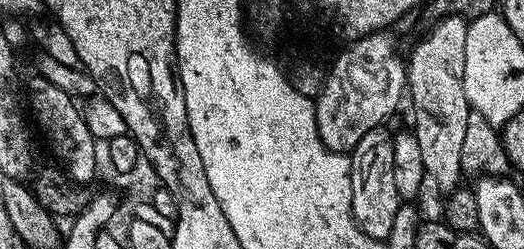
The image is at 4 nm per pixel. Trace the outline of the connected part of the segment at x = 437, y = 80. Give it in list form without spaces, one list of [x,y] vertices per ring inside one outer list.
[[[451,16],[433,23],[435,26],[419,40],[406,62],[408,102],[414,105],[412,132],[420,144],[420,160],[424,160],[426,178],[449,192],[459,189],[463,181],[460,148],[464,128],[468,128],[471,108],[464,96],[464,40],[467,19]]]

